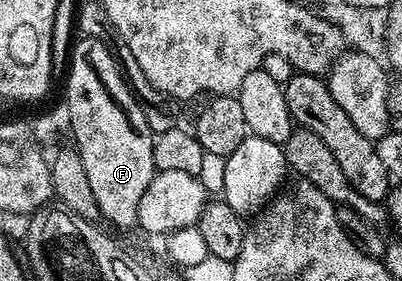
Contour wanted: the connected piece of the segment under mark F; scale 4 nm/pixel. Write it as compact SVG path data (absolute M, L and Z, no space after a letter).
M81 36L79 40L72 49L72 66L68 69L66 104L70 111L70 136L76 140L74 148L80 154L82 167L86 167L86 179L90 182L90 191L103 220L108 220L120 229L133 228L138 219L138 203L142 203L146 187L150 187L152 177L158 172L152 158L154 134L148 130L142 107L138 107L131 84L126 80L113 50L107 49L103 40L94 37Z

